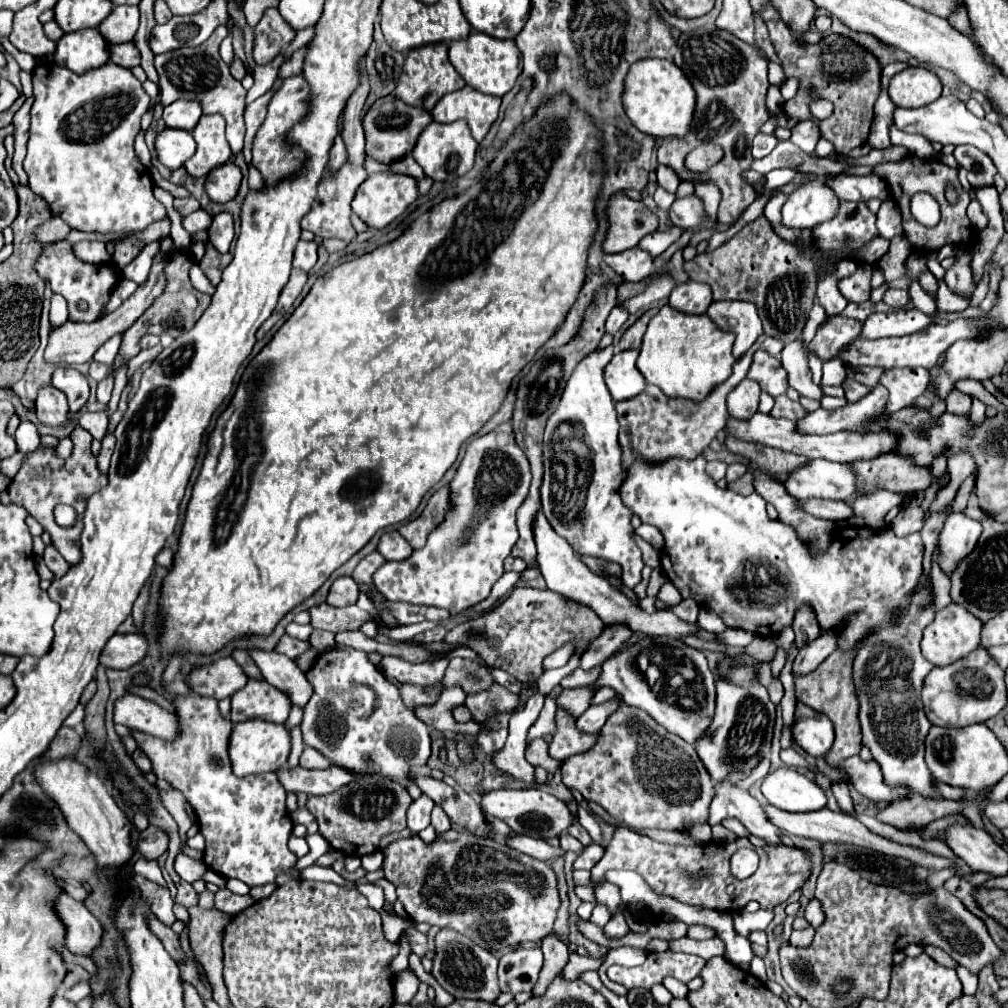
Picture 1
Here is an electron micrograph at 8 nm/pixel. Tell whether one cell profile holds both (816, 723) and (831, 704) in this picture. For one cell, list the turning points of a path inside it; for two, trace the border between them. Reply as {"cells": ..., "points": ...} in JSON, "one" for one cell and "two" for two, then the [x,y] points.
{"cells":"two","points":[[797,701],[803,702],[810,708],[825,714],[833,724],[835,738],[830,751],[824,757]]}

